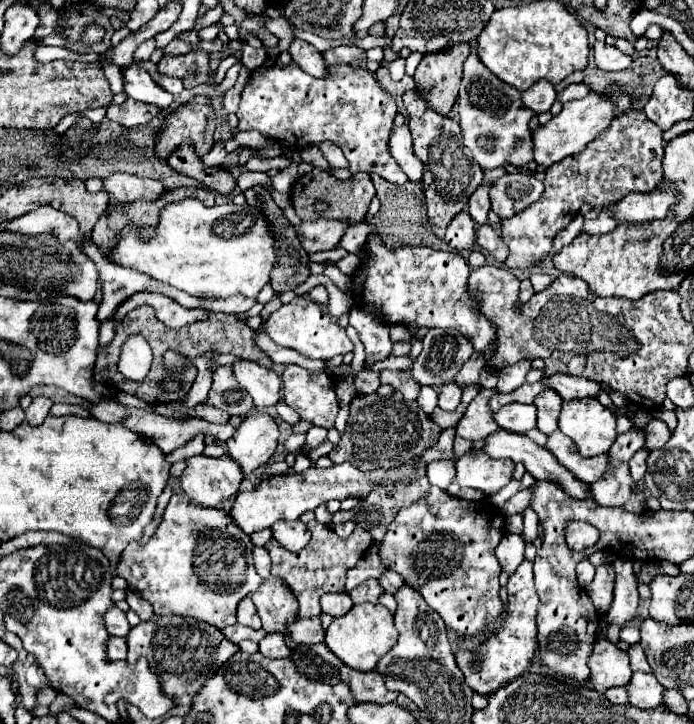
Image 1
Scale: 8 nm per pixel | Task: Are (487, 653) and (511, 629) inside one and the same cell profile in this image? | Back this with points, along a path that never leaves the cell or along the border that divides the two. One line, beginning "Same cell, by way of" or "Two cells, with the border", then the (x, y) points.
Same cell, by way of (504, 657), (505, 638)

